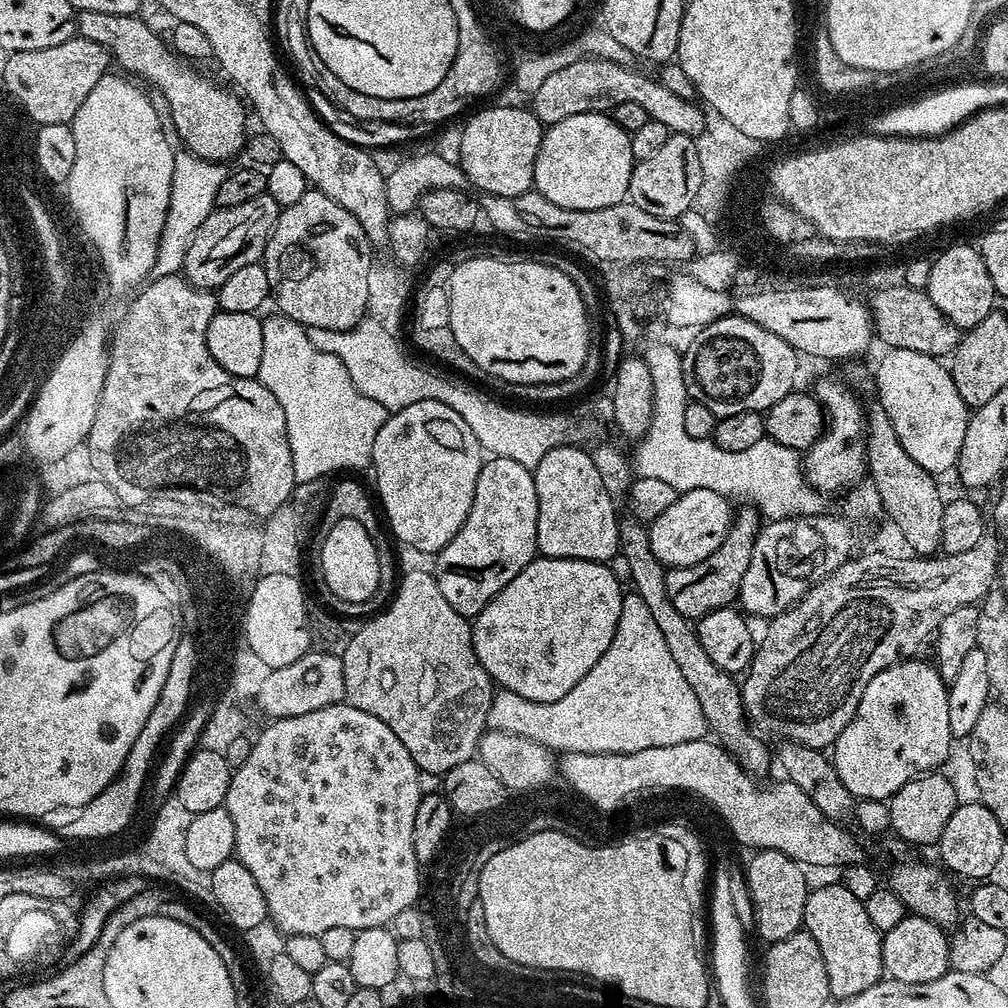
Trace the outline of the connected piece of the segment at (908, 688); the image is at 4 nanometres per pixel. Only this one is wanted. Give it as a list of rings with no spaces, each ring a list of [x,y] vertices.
[[[904,658],[870,678],[870,686],[858,702],[856,717],[842,730],[830,752],[842,786],[850,790],[856,800],[887,801],[898,789],[906,786],[913,778],[939,769],[954,743],[950,730],[950,706],[948,705],[949,685],[945,684],[939,672],[931,663],[917,658]]]

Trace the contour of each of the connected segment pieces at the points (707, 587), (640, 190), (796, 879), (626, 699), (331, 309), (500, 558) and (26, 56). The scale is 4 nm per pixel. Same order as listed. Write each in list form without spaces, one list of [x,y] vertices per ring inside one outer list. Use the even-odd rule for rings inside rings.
[[[744,506],[735,513],[732,525],[718,550],[710,554],[700,564],[685,568],[669,568],[665,574],[666,593],[674,609],[691,622],[701,620],[708,612],[719,608],[727,608],[737,599],[742,582],[742,574],[746,574],[746,566],[750,566],[750,554],[754,554],[754,542],[762,527],[762,516],[755,507]]]
[[[671,133],[665,145],[653,157],[637,161],[633,165],[628,187],[631,203],[655,217],[668,219],[679,219],[691,209],[703,184],[702,167],[695,144],[693,137]]]
[[[762,848],[751,853],[746,863],[750,902],[753,903],[755,935],[760,935],[764,942],[773,944],[790,934],[801,931],[806,910],[806,898],[810,883],[804,877],[805,869],[797,860],[791,860],[784,852]]]
[[[635,594],[625,595],[622,612],[618,614],[618,630],[606,649],[606,654],[594,662],[590,674],[560,700],[539,704],[522,698],[510,690],[500,688],[493,695],[488,711],[488,728],[494,732],[514,734],[518,738],[530,738],[543,748],[556,754],[581,752],[582,754],[622,754],[650,750],[658,746],[674,746],[678,742],[699,740],[705,735],[706,725],[702,709],[686,678],[678,670],[654,617],[643,599]]]
[[[304,190],[296,202],[279,213],[275,227],[271,229],[262,259],[270,296],[272,292],[277,306],[280,307],[277,309],[283,315],[309,330],[329,328],[344,332],[347,328],[355,328],[365,319],[370,283],[368,264],[364,261],[363,254],[356,249],[351,234],[340,225],[352,223],[352,215],[342,206],[338,206],[334,198],[326,198],[326,194],[315,190]]]
[[[510,458],[485,459],[466,522],[434,556],[434,575],[442,598],[458,614],[474,618],[530,561],[537,559],[537,534],[538,494],[533,473],[526,466],[518,466],[518,462],[510,462]]]
[[[78,34],[66,42],[58,42],[58,46],[46,46],[46,50],[22,50],[13,52],[4,64],[4,88],[13,96],[15,103],[33,125],[71,124],[76,116],[78,106],[86,102],[86,94],[98,86],[100,79],[109,71],[110,57],[98,42],[90,42]]]

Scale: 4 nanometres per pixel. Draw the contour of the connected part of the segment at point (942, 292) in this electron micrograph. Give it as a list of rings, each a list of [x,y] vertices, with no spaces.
[[[956,244],[932,260],[926,291],[934,306],[938,306],[938,310],[942,310],[942,314],[961,330],[978,326],[998,303],[994,282],[990,282],[990,270],[986,270],[986,262],[980,257],[979,247],[972,245],[971,248],[968,244]]]

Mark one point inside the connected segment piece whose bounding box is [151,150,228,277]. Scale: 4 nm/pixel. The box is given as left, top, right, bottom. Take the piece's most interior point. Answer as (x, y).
(194, 185)

